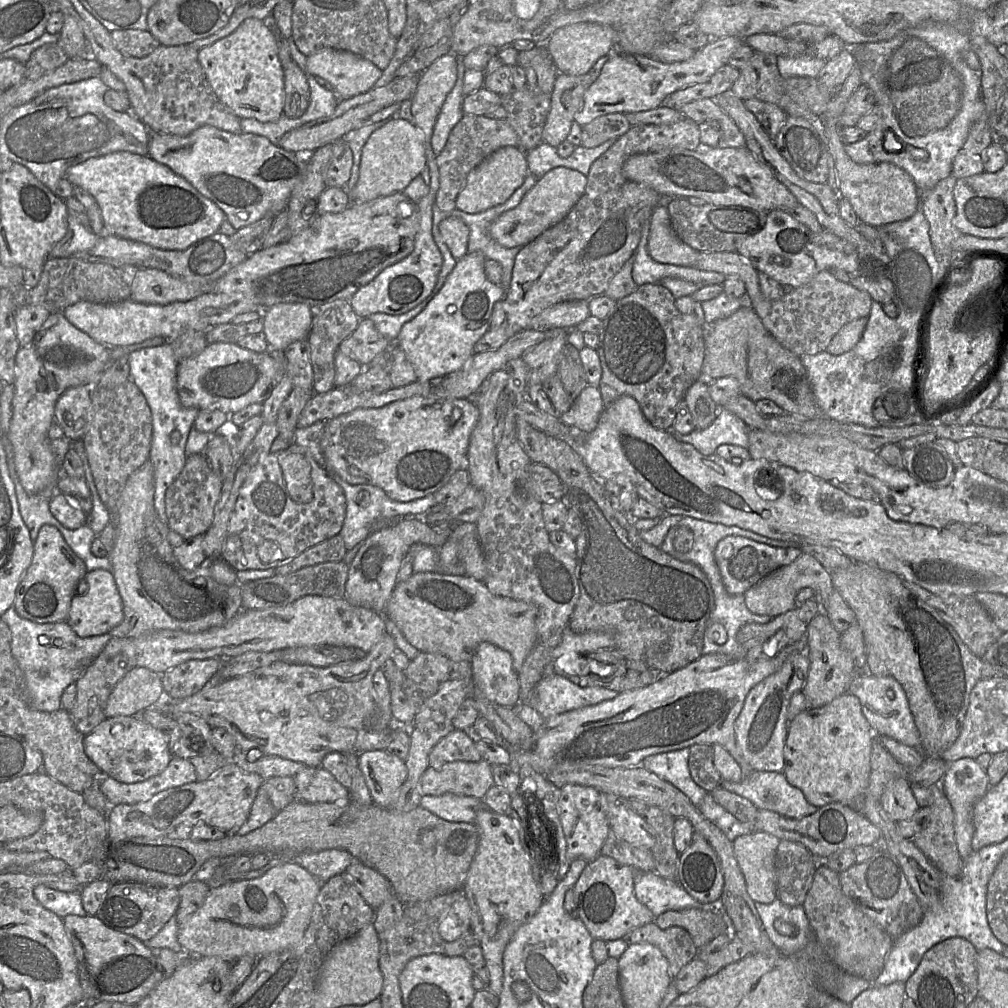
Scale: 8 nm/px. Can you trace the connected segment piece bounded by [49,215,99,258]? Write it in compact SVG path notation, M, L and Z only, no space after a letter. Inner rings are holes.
M68 215L67 232L51 249L49 258L67 258L95 246L99 236Z

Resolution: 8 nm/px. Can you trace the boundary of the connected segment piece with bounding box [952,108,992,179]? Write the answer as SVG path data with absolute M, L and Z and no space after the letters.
M985 108L985 117L971 127L964 146L953 161L952 175L960 179L983 173L985 171L983 154L991 143L992 138Z

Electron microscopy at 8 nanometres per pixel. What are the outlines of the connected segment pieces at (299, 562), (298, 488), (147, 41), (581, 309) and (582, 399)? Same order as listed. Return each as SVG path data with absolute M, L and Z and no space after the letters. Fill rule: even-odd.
M338 534L310 547L291 561L275 568L275 571L277 575L285 575L324 562L344 562L347 552L344 541Z
M280 452L278 457L283 479L290 497L297 503L309 503L313 499L310 467L302 454Z
M115 30L111 31L110 35L117 50L135 58L147 56L160 45L148 30Z
M586 300L561 302L545 309L532 320L527 329L545 331L576 329L577 325L590 315Z
M588 385L560 418L578 433L586 434L596 429L604 407L599 388Z

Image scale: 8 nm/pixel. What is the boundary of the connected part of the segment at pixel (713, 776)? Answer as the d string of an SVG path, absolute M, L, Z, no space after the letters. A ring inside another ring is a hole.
M696 744L689 749L688 767L693 781L707 792L713 791L721 782L721 776L713 763L713 747Z

